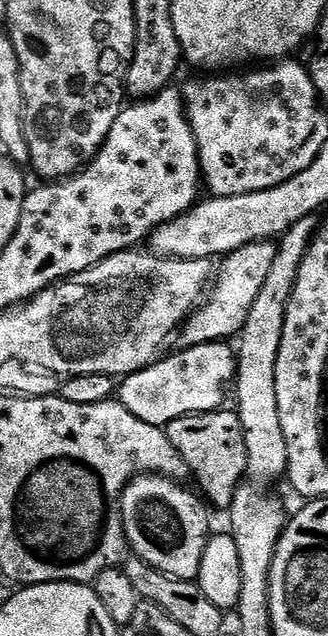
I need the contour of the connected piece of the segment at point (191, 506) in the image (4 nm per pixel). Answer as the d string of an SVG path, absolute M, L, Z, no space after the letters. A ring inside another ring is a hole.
M138 473L121 494L121 516L132 554L163 573L193 581L211 534L210 508L196 490L184 491L181 486L180 482L163 475Z

